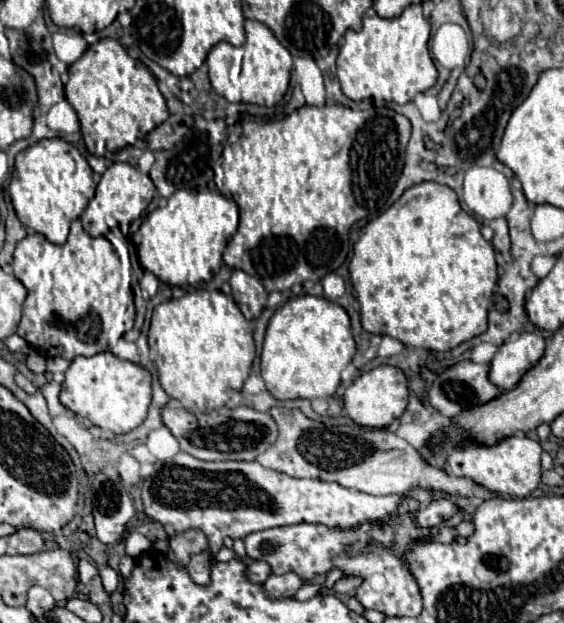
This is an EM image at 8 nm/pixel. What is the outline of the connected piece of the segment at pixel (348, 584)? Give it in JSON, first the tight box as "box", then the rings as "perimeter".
{"box":[333,578,359,594],"perimeter":[[[341,578],[333,588],[335,588],[335,592],[339,592],[339,594],[353,594],[355,592],[355,588],[359,586],[359,578]]]}

